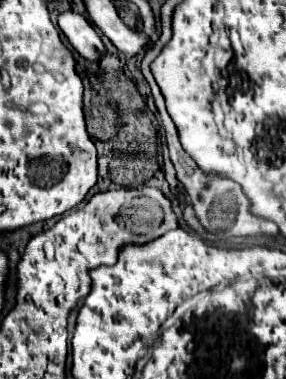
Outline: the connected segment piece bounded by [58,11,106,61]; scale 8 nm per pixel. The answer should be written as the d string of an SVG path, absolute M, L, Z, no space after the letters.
M68 11L58 17L58 25L60 25L62 33L68 37L70 45L86 61L100 61L100 57L106 55L106 45L102 43L94 25L86 17Z

